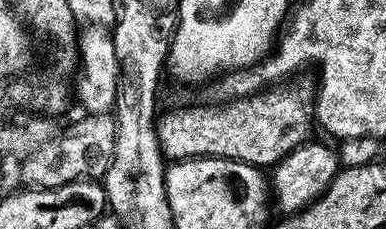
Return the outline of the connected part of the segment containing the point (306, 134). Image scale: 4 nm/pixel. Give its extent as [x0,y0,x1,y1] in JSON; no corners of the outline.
[156,74,317,170]

